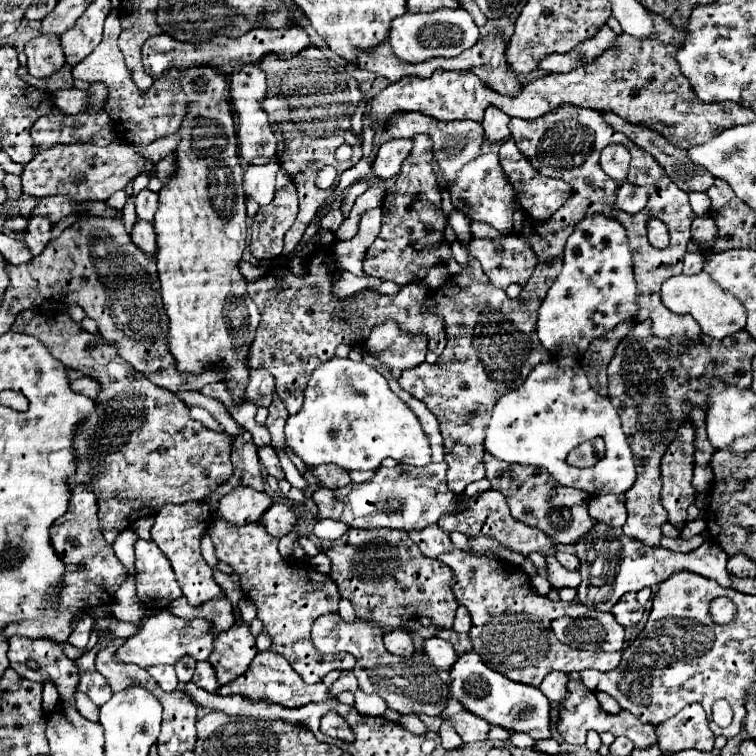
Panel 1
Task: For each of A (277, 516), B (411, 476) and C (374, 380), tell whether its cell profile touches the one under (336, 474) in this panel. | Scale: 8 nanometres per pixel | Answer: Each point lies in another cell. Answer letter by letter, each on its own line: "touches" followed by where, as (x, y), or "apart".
A: apart
B: touches (333, 488)
C: touches (332, 464)

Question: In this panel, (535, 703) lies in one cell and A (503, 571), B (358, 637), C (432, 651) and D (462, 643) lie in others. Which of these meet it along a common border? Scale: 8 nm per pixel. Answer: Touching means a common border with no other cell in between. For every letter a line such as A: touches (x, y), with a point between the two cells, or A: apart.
A: touches (501, 673)
B: touches (448, 684)
C: touches (454, 663)
D: touches (465, 651)

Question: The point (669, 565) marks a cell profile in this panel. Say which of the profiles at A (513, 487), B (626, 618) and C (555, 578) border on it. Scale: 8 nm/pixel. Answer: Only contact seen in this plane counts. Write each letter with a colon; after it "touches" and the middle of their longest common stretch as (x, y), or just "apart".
A: touches (584, 533)
B: touches (622, 596)
C: touches (580, 579)

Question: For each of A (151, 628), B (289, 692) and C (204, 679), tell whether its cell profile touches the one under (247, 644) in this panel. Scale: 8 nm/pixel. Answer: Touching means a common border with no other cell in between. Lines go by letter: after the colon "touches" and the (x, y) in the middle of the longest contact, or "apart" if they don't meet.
A: touches (212, 647)
B: touches (242, 673)
C: touches (214, 670)

